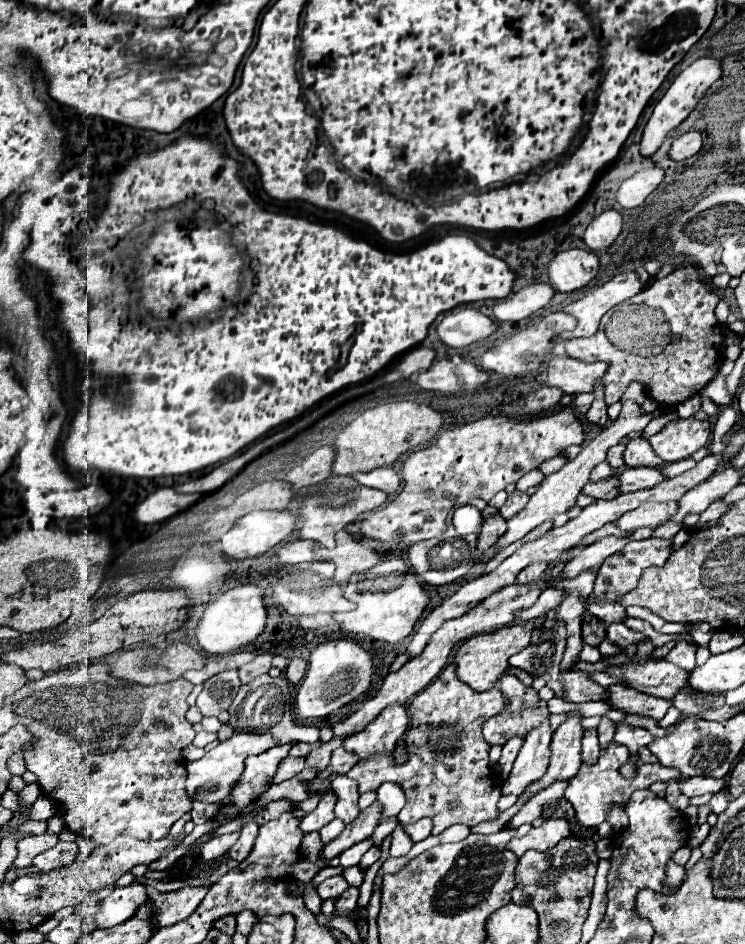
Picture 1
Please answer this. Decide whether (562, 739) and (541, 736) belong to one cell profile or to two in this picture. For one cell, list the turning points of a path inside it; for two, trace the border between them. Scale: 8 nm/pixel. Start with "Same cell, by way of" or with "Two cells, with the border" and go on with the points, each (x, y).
Two cells, with the border (520, 796), (524, 792), (526, 785), (532, 784), (535, 780), (538, 780), (546, 772), (546, 763), (548, 763), (550, 745), (554, 732)

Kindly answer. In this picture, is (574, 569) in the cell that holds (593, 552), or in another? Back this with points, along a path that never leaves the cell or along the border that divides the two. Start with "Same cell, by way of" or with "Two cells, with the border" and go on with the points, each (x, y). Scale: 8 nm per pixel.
Same cell, by way of (582, 558)

